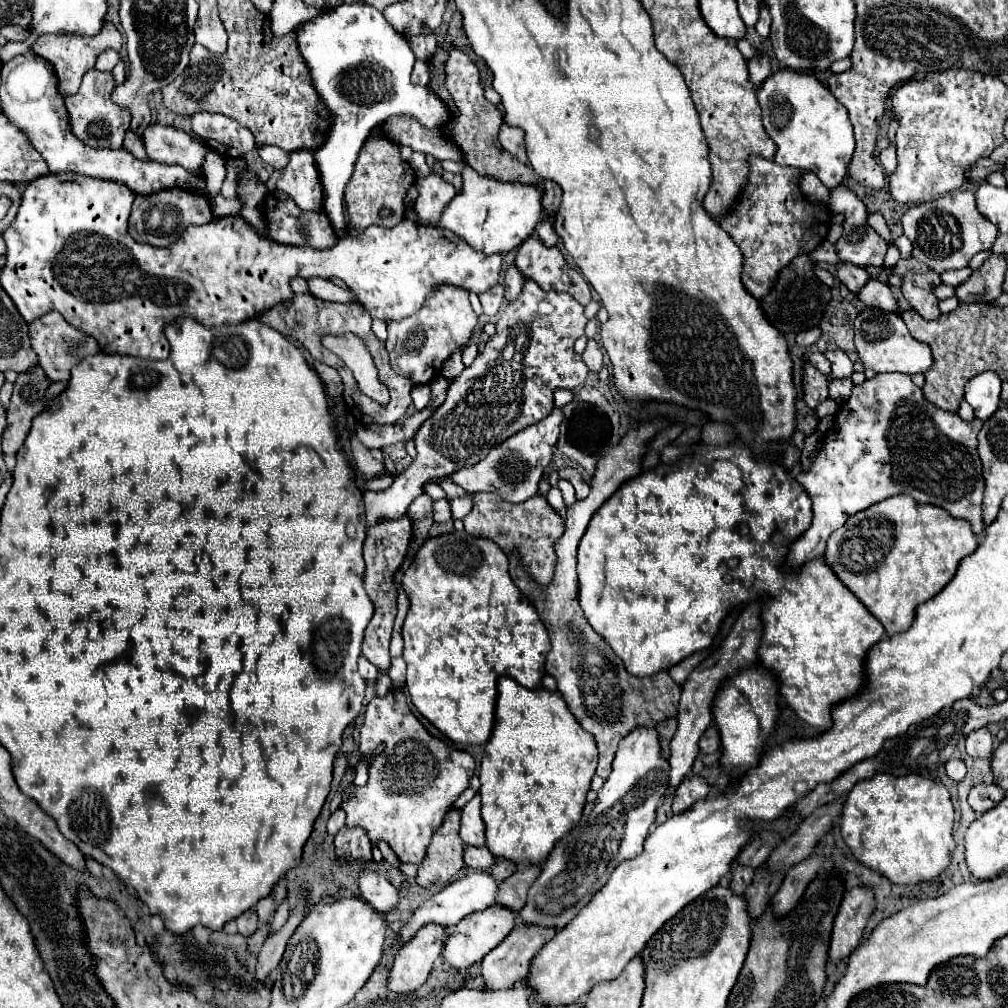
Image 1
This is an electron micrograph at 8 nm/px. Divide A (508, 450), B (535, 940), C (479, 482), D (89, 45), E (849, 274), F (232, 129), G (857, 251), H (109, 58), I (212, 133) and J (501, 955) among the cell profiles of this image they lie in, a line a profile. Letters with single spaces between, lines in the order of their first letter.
A C
B J
D
E
F I
G
H

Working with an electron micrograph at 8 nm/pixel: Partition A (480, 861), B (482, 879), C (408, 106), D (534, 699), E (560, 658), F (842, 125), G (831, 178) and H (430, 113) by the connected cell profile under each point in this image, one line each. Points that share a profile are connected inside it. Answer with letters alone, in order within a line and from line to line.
A
B
C H
D
E
F G

